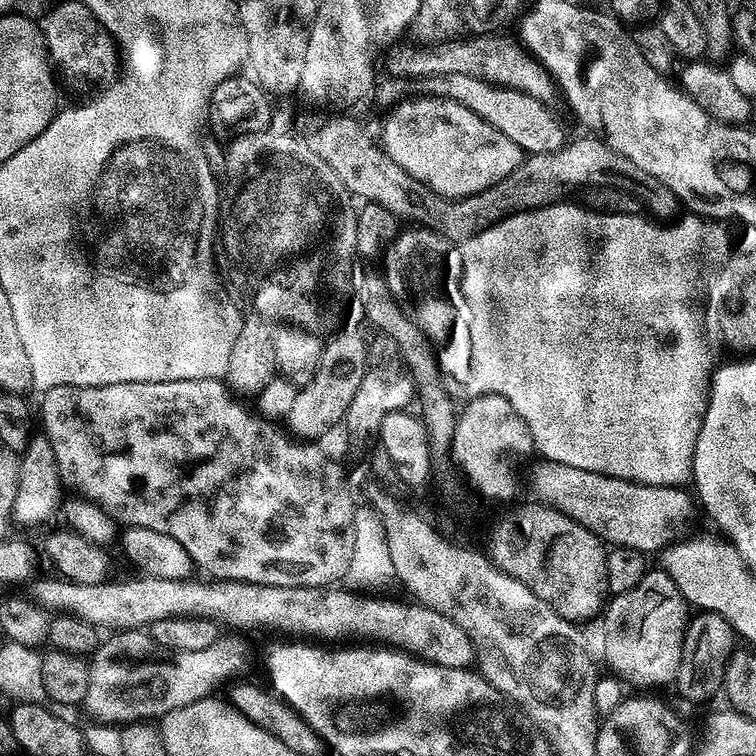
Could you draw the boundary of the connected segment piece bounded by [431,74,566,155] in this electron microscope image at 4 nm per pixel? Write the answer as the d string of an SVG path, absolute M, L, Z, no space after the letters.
M470 74L438 76L431 81L431 84L431 91L435 95L446 96L454 102L462 102L466 110L474 110L478 118L490 122L494 130L506 134L506 138L510 138L510 142L514 142L526 154L559 152L566 144L564 128L560 125L559 118L548 109L549 105L545 101L534 98L530 94L513 88L503 88L478 78L470 78Z

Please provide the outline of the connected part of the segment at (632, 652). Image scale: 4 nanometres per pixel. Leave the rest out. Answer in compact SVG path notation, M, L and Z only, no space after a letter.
M664 570L645 571L644 576L630 590L612 596L603 609L604 628L608 633L604 636L604 660L613 668L611 670L625 685L637 684L637 689L652 690L655 684L672 684L676 679L676 671L680 665L684 627L690 616L689 605L680 595L678 586Z

